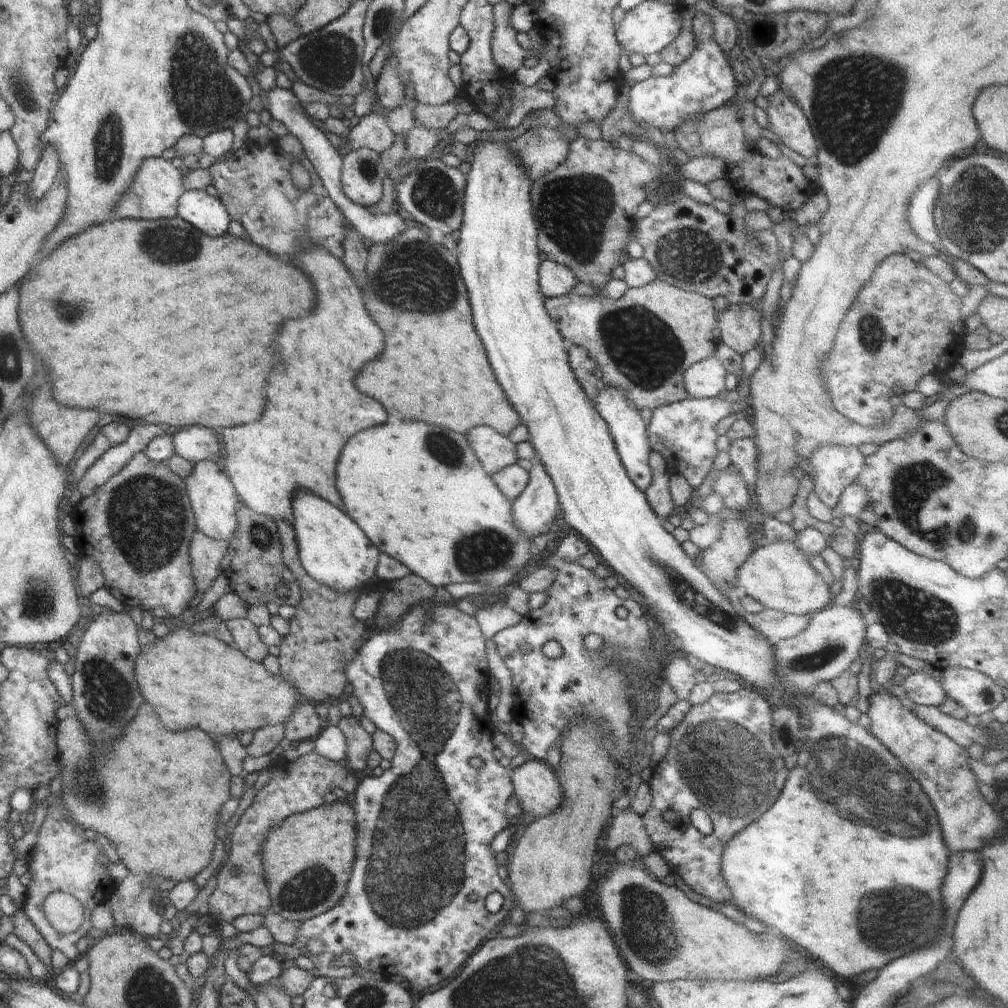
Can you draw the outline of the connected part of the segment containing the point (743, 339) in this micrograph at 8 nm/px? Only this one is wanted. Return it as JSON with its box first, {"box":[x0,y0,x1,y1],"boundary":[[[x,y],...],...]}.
{"box":[718,305,761,355],"boundary":[[[732,305],[718,313],[721,342],[744,355],[761,342],[761,312],[750,305]]]}

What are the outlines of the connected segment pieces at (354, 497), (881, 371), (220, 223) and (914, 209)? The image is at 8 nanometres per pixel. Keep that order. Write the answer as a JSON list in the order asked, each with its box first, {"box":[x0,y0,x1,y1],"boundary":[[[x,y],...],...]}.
[{"box":[336,422,532,588],"boundary":[[[396,422],[396,424],[382,424],[382,426],[372,426],[368,430],[362,430],[354,434],[338,460],[336,468],[336,486],[341,494],[345,506],[345,512],[356,524],[364,531],[364,534],[370,539],[370,542],[379,550],[380,553],[386,553],[388,556],[401,562],[410,572],[428,581],[435,587],[444,587],[448,584],[462,584],[462,582],[481,582],[487,584],[487,588],[500,587],[510,582],[519,580],[519,576],[531,552],[528,552],[528,546],[532,539],[528,540],[525,533],[519,529],[513,521],[513,512],[511,502],[505,494],[498,490],[493,476],[489,475],[482,466],[482,463],[472,452],[470,443],[462,434],[450,432],[446,428],[438,428],[426,422]]]},{"box":[821,253,965,429],"boundary":[[[902,253],[885,258],[874,270],[870,284],[858,294],[852,310],[844,316],[835,338],[835,347],[821,363],[825,387],[835,409],[849,421],[869,429],[889,423],[896,410],[893,393],[896,386],[906,394],[916,390],[916,385],[926,374],[944,376],[944,370],[958,364],[965,335],[959,317],[960,308],[961,298],[954,294],[951,286],[922,263]]]},{"box":[177,189,230,236],"boundary":[[[196,189],[184,191],[177,216],[212,236],[223,236],[230,224],[222,197],[208,196],[206,192]]]},{"box":[907,176,940,246],"boundary":[[[937,176],[931,178],[930,184],[920,186],[910,198],[907,217],[912,230],[924,242],[935,246],[940,244],[938,231],[933,219],[933,206],[938,192]]]}]

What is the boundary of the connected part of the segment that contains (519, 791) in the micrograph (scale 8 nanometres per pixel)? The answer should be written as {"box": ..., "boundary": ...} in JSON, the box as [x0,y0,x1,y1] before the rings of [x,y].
{"box":[510,760,562,821],"boundary":[[[528,760],[510,774],[513,793],[524,810],[526,821],[550,814],[561,805],[562,787],[546,761]]]}

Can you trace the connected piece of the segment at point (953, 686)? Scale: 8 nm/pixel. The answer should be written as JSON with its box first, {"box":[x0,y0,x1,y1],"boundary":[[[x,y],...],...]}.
{"box":[939,667,1004,715],"boundary":[[[946,667],[943,672],[943,680],[939,680],[945,694],[954,699],[967,712],[968,715],[981,715],[992,711],[1004,697],[1003,691],[987,675],[974,669],[960,667]]]}

